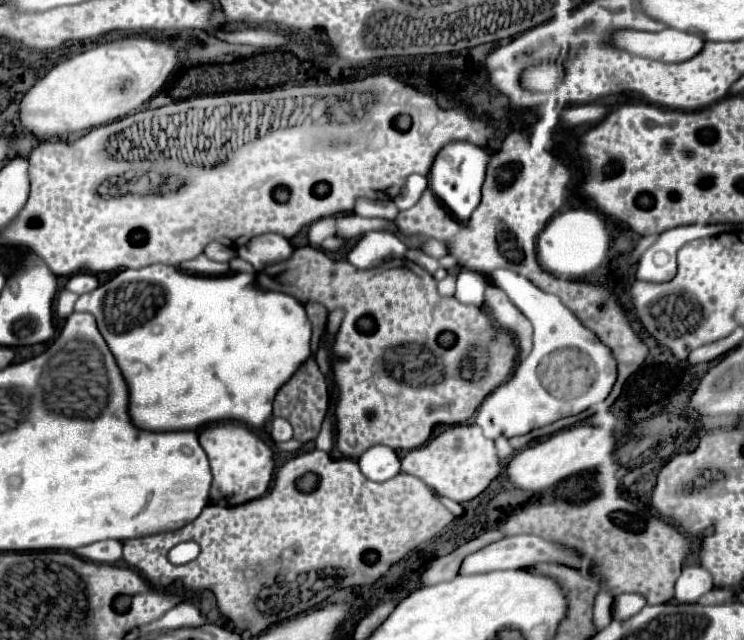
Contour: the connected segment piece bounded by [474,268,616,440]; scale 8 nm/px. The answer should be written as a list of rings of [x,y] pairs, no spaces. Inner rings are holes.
[[[498,268],[488,276],[492,284],[506,292],[512,304],[532,322],[534,348],[526,360],[516,364],[510,378],[488,394],[476,410],[474,422],[484,430],[486,438],[496,440],[500,436],[522,436],[534,428],[580,414],[592,404],[602,402],[616,380],[616,360],[610,350],[582,326],[558,296],[542,292],[528,278],[522,278],[512,270]],[[560,354],[566,354],[566,362],[560,362]]]

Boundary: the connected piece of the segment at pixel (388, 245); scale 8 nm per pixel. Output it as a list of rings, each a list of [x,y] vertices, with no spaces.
[[[384,228],[364,234],[348,252],[346,260],[360,270],[368,270],[392,258],[406,258],[406,250],[406,244],[394,232]]]

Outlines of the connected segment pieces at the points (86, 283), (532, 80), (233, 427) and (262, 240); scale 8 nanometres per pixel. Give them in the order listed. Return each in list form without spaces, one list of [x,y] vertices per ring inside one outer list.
[[[86,272],[72,276],[72,278],[68,280],[68,284],[66,284],[66,288],[68,288],[70,292],[90,292],[90,290],[94,290],[96,286],[98,286],[98,278],[92,276],[92,274],[86,274]]]
[[[552,58],[546,62],[538,62],[534,66],[528,66],[520,74],[520,86],[530,92],[552,92],[562,84],[564,78],[564,66],[560,58]]]
[[[214,424],[200,434],[200,444],[208,454],[214,474],[210,502],[218,506],[236,506],[262,496],[272,480],[274,460],[270,446],[242,424]]]
[[[262,234],[252,238],[242,248],[238,248],[238,256],[248,260],[256,268],[256,272],[260,272],[266,264],[286,260],[290,254],[292,254],[292,246],[280,234]]]

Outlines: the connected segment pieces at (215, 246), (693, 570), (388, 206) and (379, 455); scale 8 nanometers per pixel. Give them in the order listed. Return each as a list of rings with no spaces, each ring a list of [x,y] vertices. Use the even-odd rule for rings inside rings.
[[[212,242],[206,246],[206,256],[208,258],[216,258],[220,262],[230,262],[232,258],[236,258],[236,248],[226,248],[218,242]]]
[[[698,564],[684,566],[676,582],[676,602],[698,602],[706,592],[714,588],[712,576]]]
[[[360,198],[354,206],[354,212],[358,212],[360,216],[368,216],[368,218],[384,218],[384,220],[394,220],[398,214],[398,208],[394,206],[392,200],[368,200],[368,198]]]
[[[374,444],[358,458],[362,474],[372,482],[384,482],[400,472],[400,460],[390,446]]]

